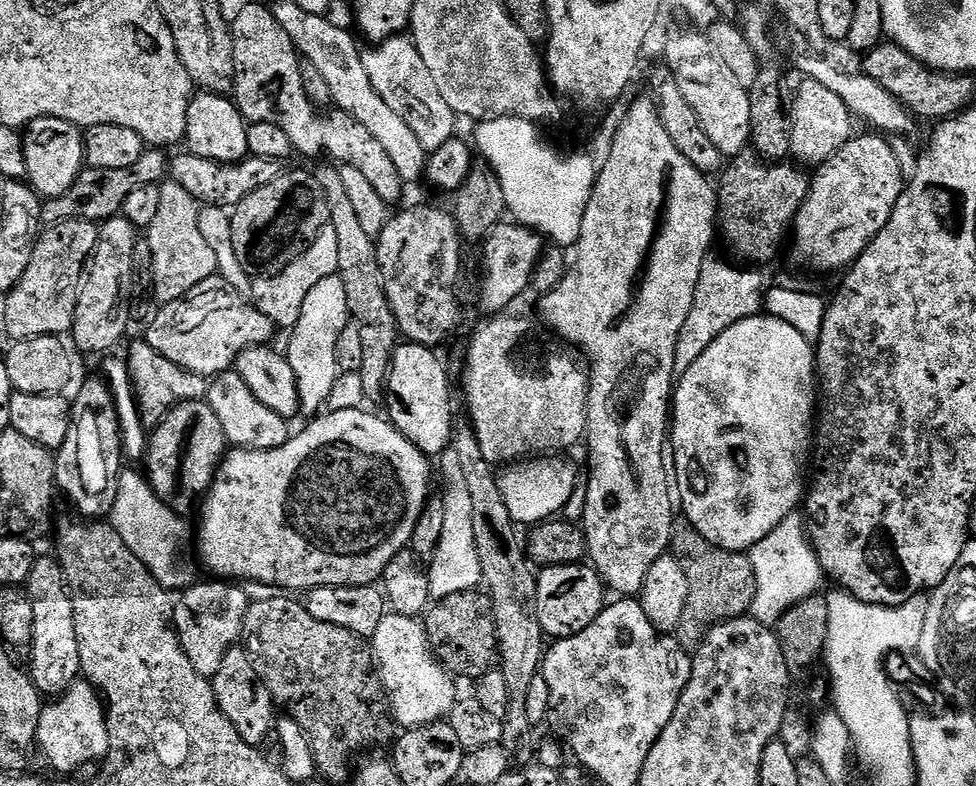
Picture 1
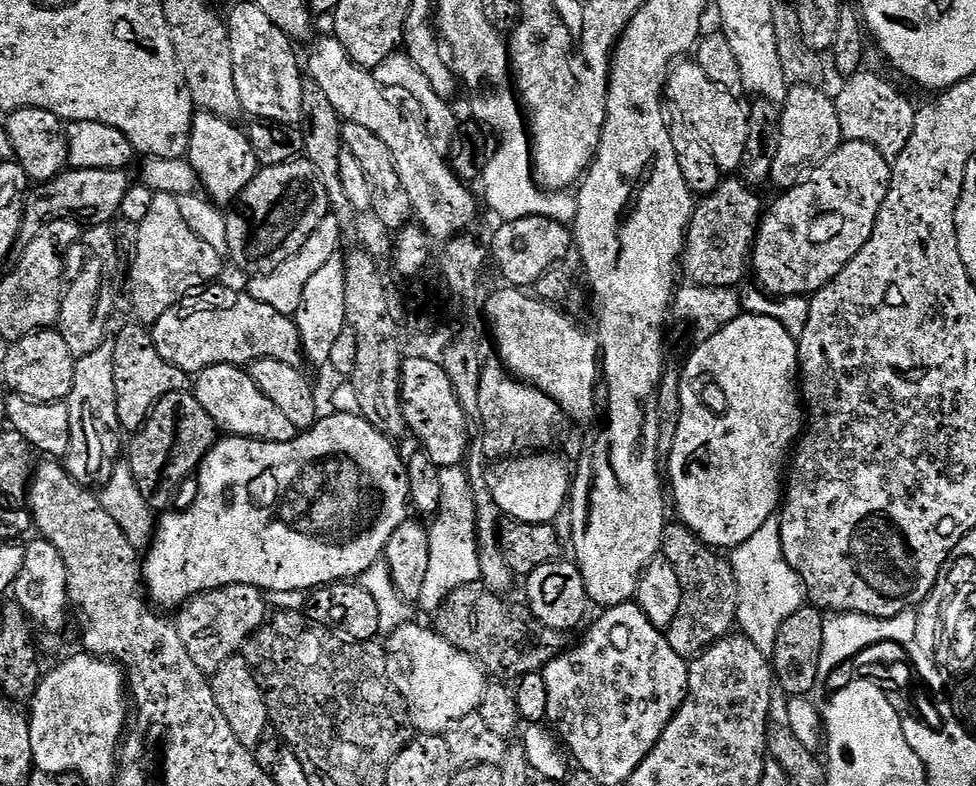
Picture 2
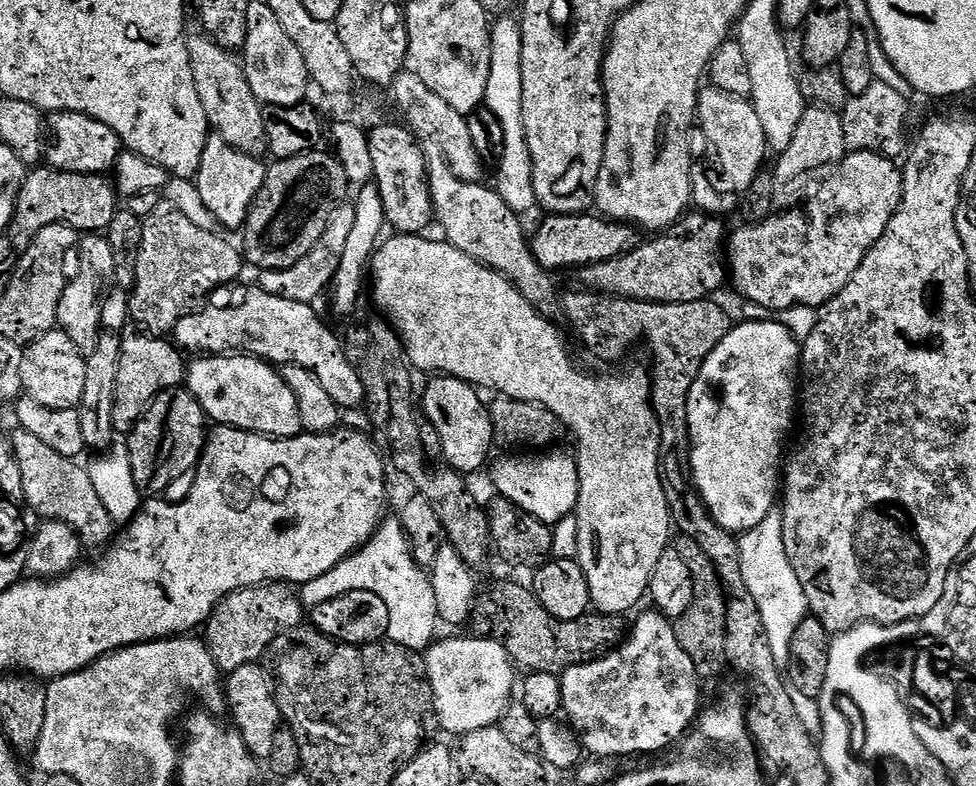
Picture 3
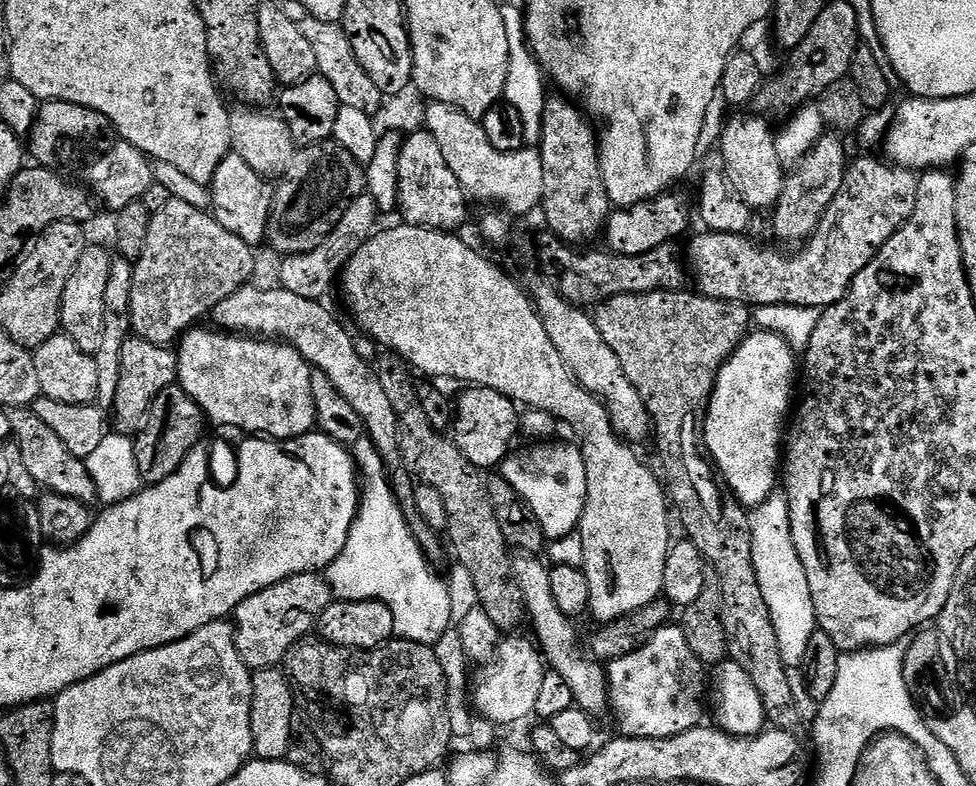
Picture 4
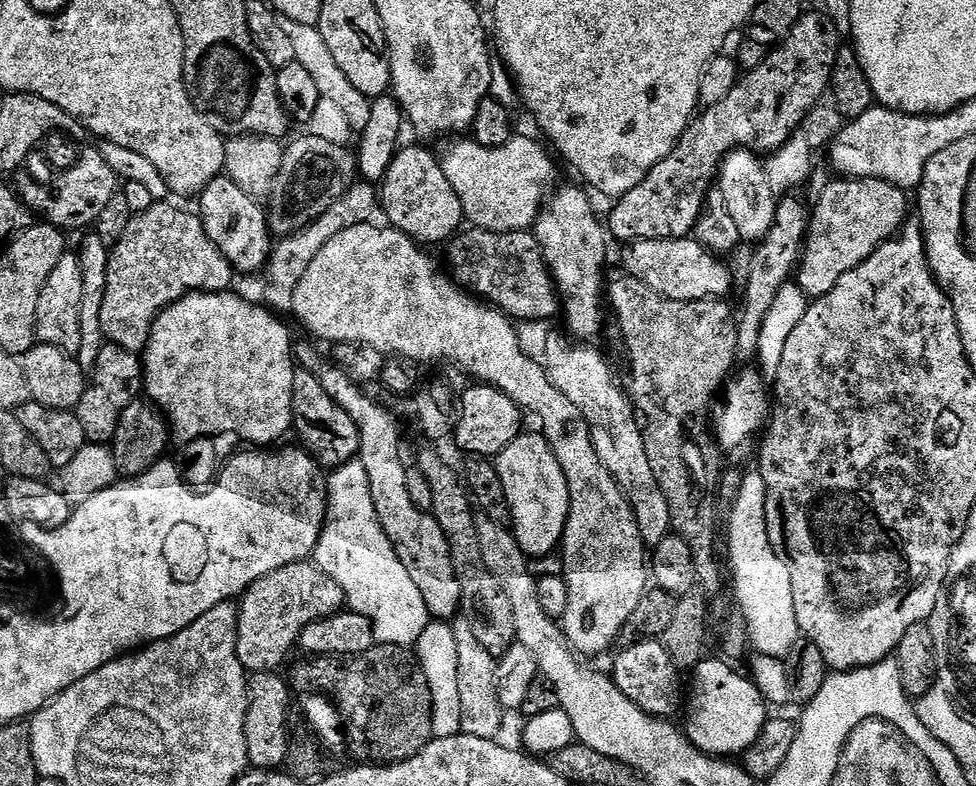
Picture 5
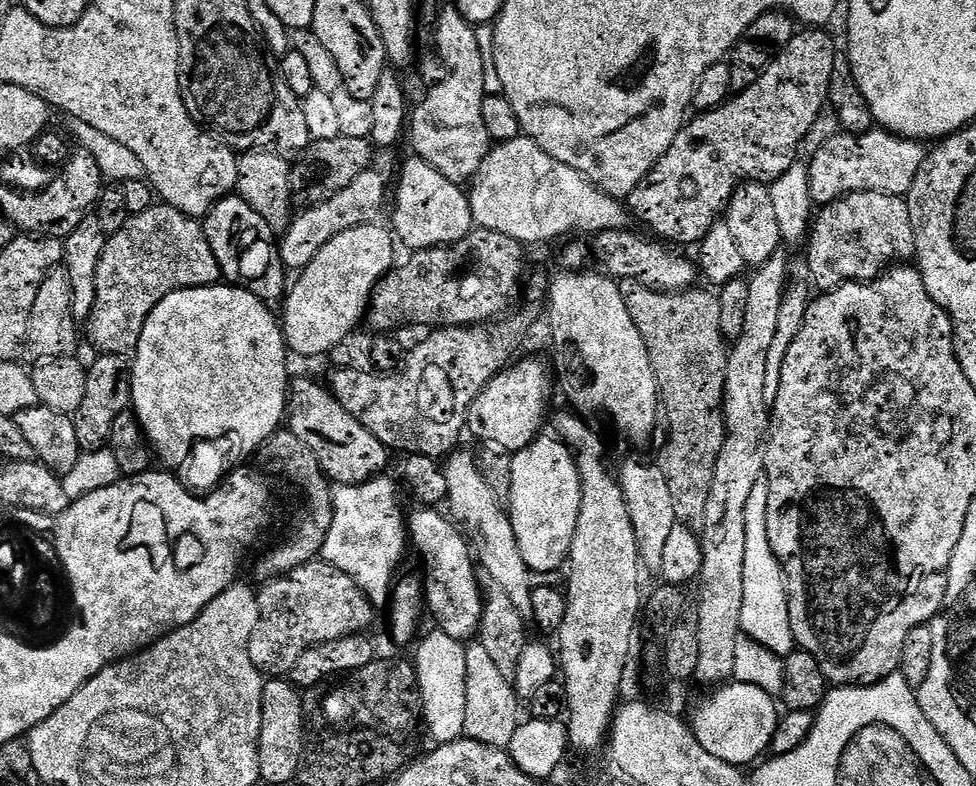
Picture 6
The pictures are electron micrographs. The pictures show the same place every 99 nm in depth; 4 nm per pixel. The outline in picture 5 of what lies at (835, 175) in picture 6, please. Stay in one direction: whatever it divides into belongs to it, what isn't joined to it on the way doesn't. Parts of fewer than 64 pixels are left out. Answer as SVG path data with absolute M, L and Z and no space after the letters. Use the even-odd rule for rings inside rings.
M873 106L848 122L839 137L830 144L832 164L838 171L852 178L887 180L896 186L899 180L912 190L919 189L924 179L924 167L930 163L942 146L938 146L938 132L934 132L934 118L909 116L906 112L893 112L883 106ZM884 144L892 148L884 152Z

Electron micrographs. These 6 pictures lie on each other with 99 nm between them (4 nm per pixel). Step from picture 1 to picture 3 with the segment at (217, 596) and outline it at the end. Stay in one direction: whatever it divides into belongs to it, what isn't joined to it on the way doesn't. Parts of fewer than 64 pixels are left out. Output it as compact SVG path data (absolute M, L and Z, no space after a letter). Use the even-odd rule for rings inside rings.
M269 582L258 584L255 588L239 588L212 611L206 625L208 652L221 673L227 674L247 664L257 663L260 655L263 652L265 655L278 637L301 627L305 620L306 609L293 585Z

